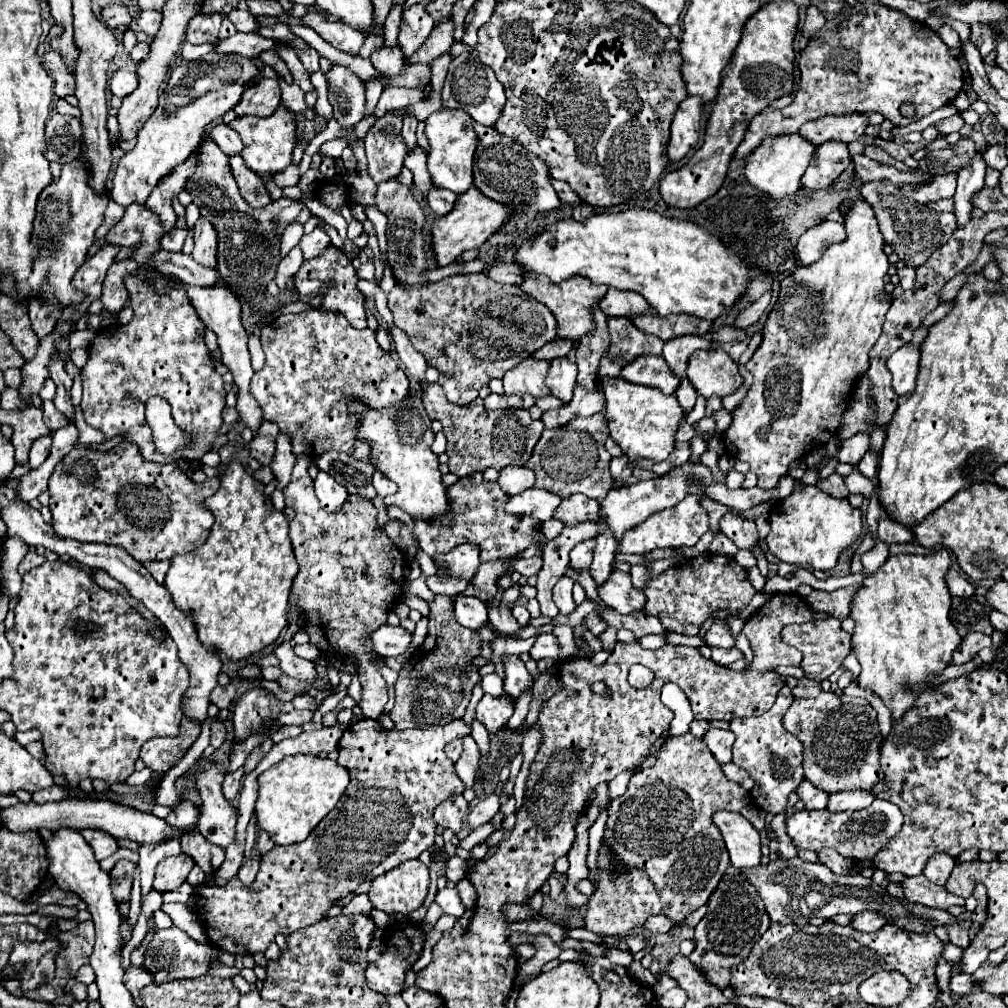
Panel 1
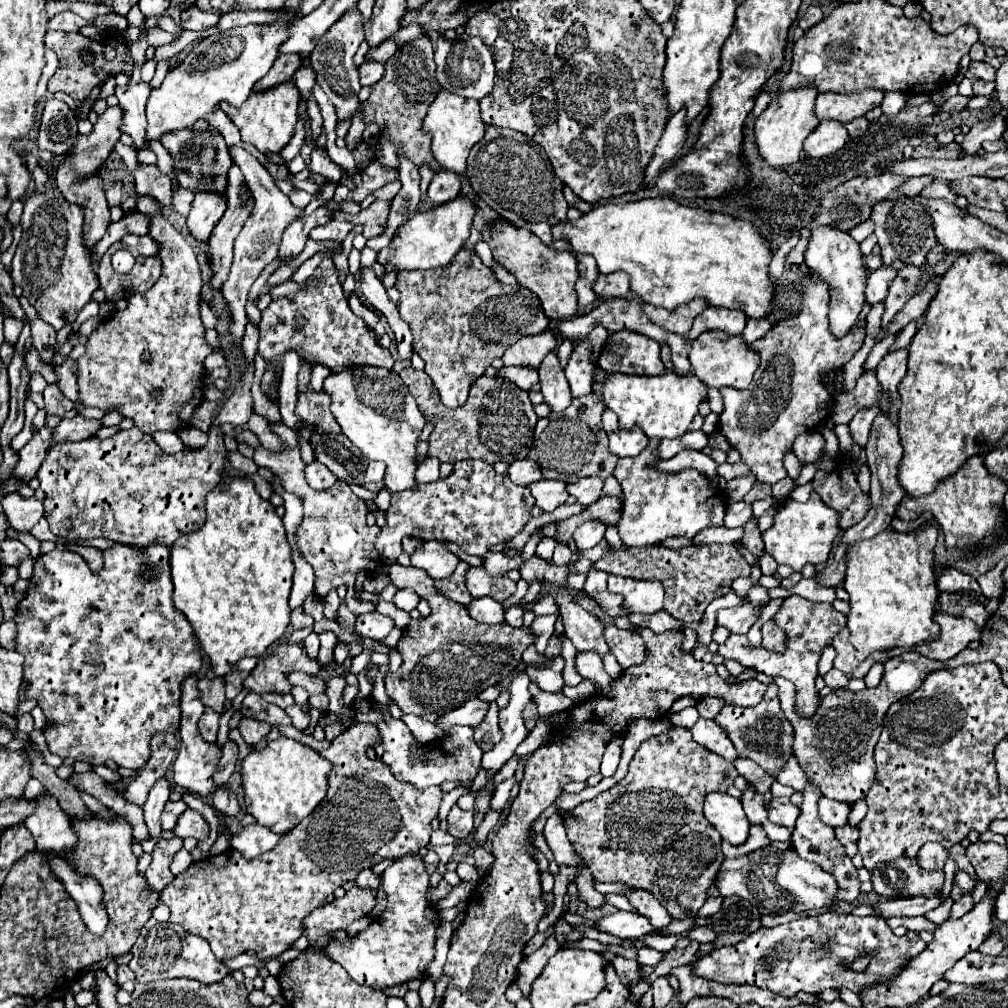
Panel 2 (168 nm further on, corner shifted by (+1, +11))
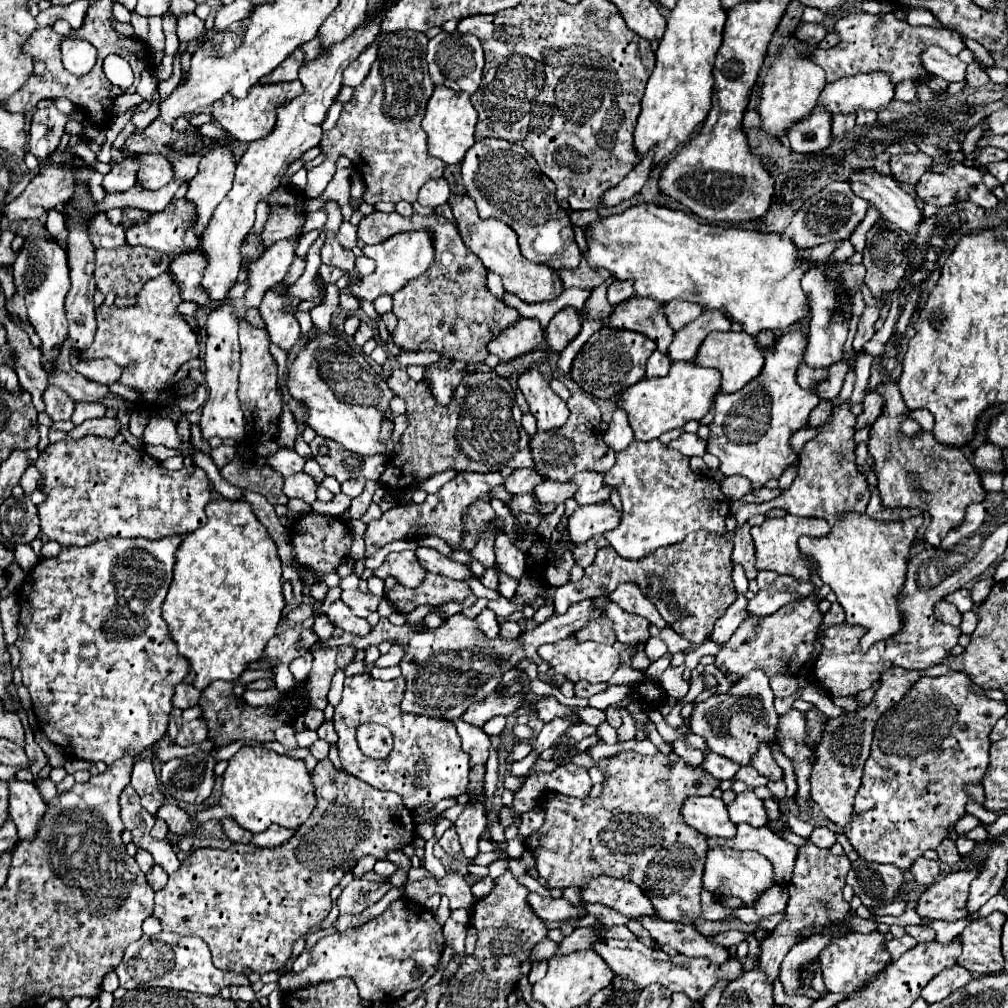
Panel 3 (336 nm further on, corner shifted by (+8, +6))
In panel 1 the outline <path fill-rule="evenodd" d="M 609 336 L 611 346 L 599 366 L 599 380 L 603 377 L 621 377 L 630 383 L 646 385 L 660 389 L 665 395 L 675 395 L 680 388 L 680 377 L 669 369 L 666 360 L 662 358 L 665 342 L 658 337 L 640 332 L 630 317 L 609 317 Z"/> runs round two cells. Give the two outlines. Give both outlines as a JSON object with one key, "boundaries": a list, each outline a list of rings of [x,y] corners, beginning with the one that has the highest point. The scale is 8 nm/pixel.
{"boundaries":[[[[609,317],[611,346],[599,366],[599,380],[620,377],[624,367],[641,356],[662,356],[665,342],[658,337],[640,332],[630,317]]],[[[662,356],[637,357],[624,367],[620,377],[630,383],[658,388],[665,395],[675,395],[681,380],[669,369]]]]}

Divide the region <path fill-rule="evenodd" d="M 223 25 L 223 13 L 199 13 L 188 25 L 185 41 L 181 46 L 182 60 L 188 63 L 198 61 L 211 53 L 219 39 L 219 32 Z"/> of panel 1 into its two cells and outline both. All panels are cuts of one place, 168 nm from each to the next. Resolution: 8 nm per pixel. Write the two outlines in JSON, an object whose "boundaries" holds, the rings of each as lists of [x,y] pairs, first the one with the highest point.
{"boundaries":[[[[199,13],[191,19],[185,40],[192,45],[217,42],[221,25],[223,25],[223,13]]],[[[185,40],[183,41],[181,46],[182,60],[188,63],[198,61],[199,59],[202,59],[205,55],[211,53],[214,44],[215,42],[203,45],[192,45]]]]}

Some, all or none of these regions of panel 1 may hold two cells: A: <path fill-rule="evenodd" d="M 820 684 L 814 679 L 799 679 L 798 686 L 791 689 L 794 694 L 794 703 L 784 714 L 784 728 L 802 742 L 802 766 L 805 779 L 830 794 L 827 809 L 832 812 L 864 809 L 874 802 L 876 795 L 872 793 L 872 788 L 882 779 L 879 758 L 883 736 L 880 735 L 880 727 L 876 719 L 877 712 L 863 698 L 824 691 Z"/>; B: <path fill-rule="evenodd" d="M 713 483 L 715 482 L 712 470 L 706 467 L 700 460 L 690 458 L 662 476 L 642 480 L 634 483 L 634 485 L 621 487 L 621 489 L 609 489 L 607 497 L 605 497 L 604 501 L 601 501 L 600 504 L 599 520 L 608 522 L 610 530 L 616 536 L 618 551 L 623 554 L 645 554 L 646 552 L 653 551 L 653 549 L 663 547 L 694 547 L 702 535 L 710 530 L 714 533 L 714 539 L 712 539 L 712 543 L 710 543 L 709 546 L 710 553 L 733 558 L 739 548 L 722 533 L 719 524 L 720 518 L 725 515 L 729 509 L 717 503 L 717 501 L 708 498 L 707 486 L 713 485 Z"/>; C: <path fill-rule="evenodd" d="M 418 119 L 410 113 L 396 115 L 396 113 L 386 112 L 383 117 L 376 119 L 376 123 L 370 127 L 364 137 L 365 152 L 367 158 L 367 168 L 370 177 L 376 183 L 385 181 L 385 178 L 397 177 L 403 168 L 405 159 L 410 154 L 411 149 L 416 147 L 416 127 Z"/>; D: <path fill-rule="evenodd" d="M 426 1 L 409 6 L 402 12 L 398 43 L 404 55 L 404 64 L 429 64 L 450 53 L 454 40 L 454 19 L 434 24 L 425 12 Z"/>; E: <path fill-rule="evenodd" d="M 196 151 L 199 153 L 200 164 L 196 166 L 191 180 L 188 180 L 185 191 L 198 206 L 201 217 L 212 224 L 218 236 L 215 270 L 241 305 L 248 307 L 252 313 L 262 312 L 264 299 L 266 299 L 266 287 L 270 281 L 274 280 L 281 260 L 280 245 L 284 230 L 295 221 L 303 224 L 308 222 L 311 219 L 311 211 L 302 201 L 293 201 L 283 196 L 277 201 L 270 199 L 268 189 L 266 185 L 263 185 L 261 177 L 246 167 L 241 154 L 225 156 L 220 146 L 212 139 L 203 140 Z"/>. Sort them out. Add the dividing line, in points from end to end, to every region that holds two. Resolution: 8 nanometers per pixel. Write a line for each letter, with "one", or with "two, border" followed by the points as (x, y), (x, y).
A: two, border (871, 790), (866, 788), (850, 788), (838, 790), (830, 794)
B: two, border (709, 529), (707, 513), (693, 495), (687, 495), (629, 528), (618, 543)
C: two, border (403, 117), (400, 133), (410, 150)
D: two, border (435, 24), (427, 39), (409, 59), (411, 63)
E: two, border (229, 156), (228, 161), (231, 173), (243, 198), (254, 208), (262, 207), (272, 201)

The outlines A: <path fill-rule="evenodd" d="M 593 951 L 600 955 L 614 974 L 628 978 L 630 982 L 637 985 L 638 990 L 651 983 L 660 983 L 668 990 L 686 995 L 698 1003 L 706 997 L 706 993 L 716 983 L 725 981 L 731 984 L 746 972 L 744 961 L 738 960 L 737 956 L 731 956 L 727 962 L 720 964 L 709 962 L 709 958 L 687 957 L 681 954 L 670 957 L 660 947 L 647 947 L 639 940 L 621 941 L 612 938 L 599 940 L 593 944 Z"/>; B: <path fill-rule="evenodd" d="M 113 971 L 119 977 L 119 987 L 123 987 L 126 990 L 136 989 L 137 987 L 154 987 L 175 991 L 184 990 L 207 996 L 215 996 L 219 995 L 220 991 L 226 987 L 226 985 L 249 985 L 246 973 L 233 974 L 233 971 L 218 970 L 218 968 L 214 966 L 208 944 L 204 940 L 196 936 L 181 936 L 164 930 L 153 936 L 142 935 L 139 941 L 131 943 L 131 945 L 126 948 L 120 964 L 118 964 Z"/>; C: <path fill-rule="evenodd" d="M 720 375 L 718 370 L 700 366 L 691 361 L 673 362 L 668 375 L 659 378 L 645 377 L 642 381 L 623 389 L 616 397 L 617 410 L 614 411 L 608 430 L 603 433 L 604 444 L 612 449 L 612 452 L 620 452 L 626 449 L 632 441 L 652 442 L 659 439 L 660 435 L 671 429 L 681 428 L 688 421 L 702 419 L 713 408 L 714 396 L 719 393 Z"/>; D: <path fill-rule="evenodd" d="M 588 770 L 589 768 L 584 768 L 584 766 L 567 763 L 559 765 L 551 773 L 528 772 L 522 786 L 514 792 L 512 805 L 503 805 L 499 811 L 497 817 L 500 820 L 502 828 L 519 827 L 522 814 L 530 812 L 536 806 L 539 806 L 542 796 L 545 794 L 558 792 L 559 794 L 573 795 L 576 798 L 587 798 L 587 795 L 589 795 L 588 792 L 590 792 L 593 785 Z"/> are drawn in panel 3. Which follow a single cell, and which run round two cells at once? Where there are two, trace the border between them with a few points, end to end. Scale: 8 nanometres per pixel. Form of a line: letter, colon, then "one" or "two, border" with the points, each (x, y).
A: one
B: one
C: two, border (617, 410), (620, 409), (625, 412), (635, 439)
D: one

